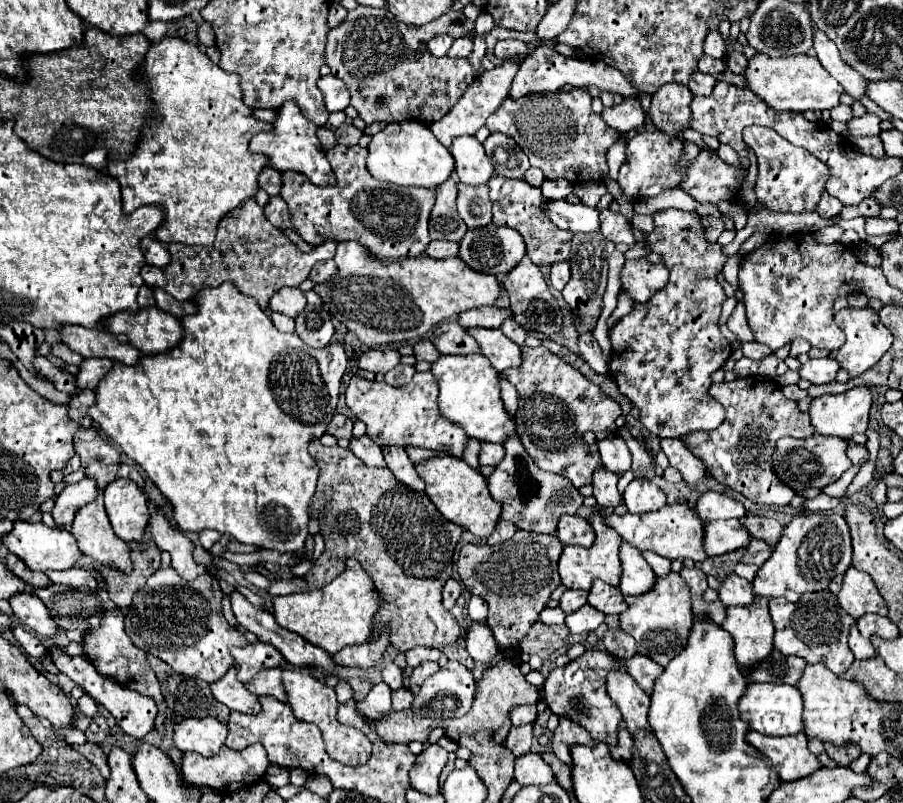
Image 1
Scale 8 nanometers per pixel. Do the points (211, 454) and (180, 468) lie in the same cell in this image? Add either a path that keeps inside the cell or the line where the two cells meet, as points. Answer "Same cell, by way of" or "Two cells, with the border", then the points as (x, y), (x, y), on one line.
Same cell, by way of (187, 463)

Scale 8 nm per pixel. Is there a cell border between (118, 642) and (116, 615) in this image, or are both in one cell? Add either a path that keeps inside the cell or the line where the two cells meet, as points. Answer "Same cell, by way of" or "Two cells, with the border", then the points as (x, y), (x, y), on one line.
Same cell, by way of (114, 630)

